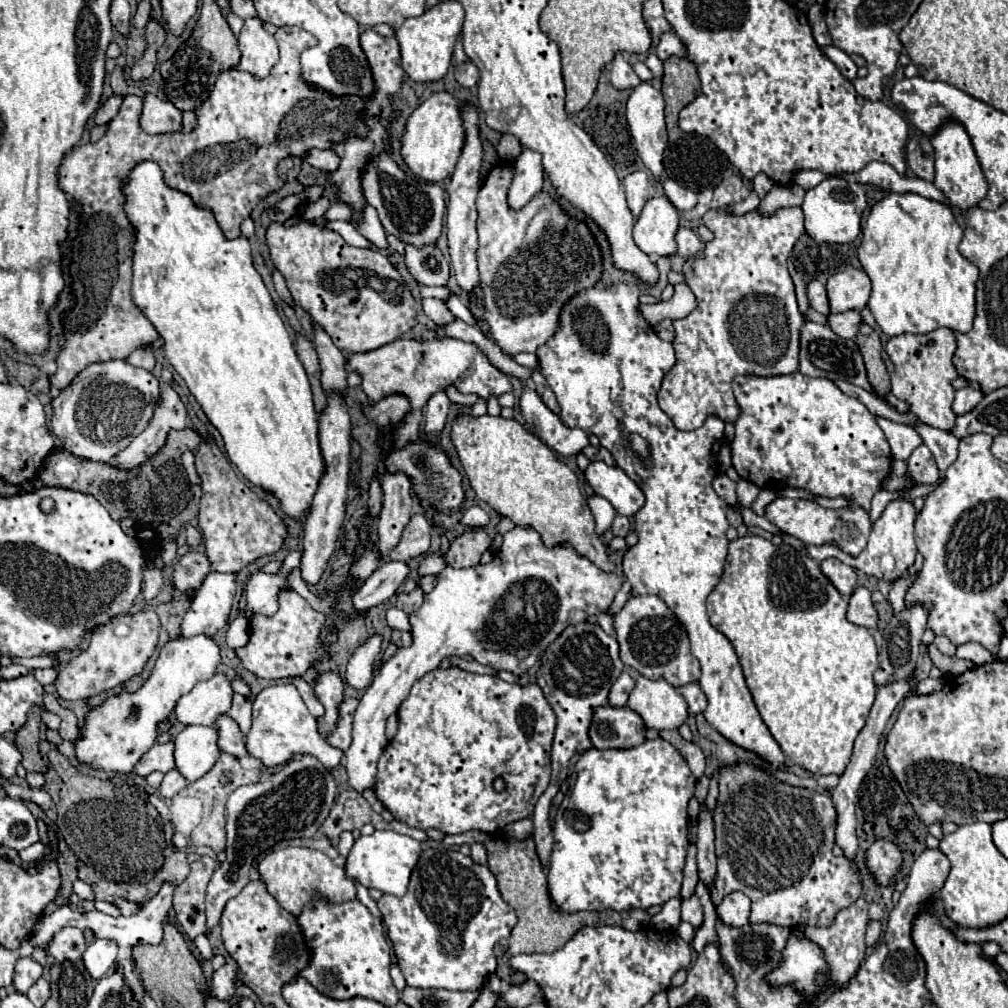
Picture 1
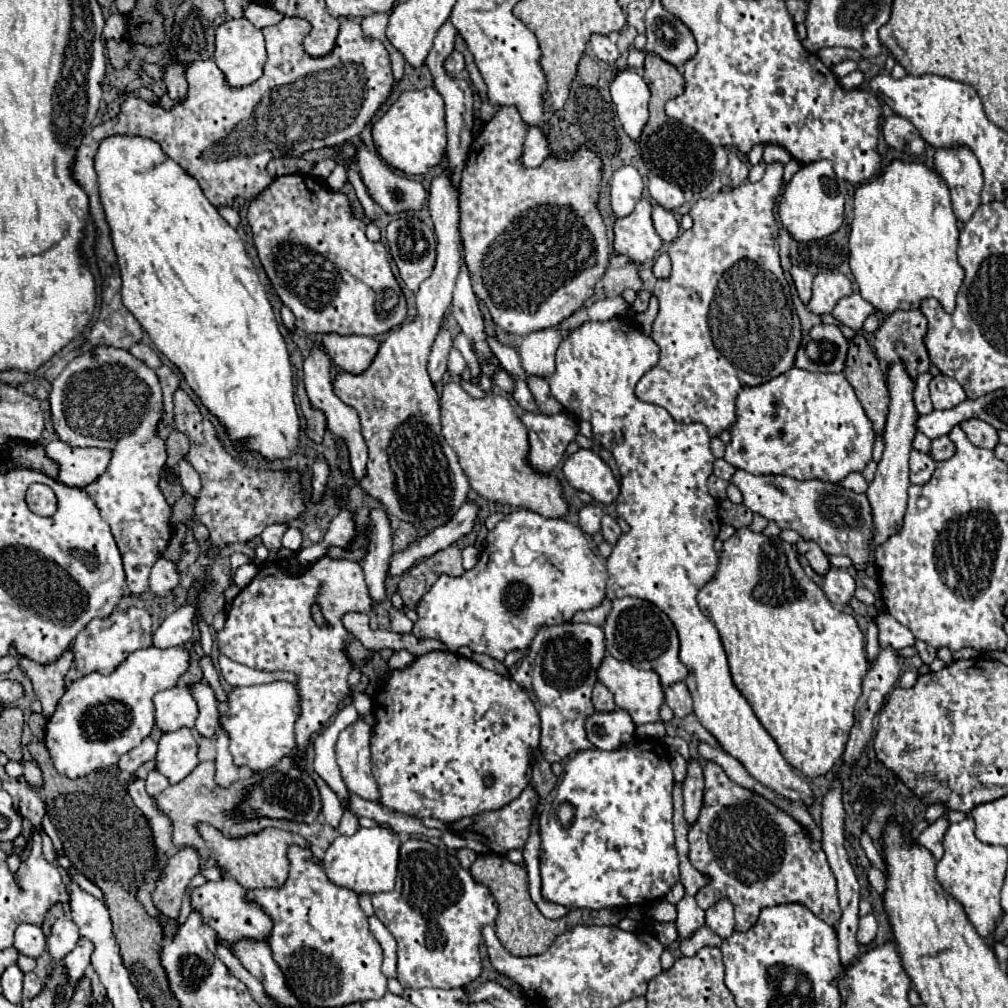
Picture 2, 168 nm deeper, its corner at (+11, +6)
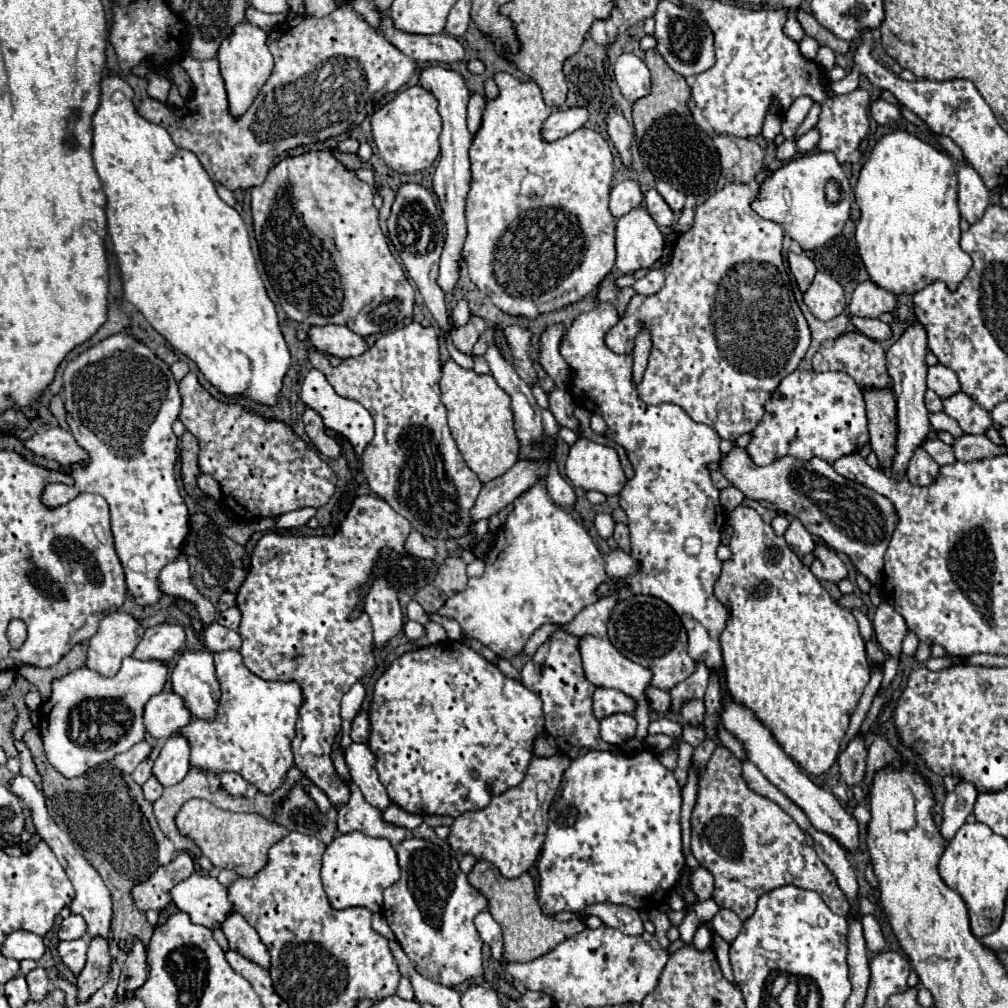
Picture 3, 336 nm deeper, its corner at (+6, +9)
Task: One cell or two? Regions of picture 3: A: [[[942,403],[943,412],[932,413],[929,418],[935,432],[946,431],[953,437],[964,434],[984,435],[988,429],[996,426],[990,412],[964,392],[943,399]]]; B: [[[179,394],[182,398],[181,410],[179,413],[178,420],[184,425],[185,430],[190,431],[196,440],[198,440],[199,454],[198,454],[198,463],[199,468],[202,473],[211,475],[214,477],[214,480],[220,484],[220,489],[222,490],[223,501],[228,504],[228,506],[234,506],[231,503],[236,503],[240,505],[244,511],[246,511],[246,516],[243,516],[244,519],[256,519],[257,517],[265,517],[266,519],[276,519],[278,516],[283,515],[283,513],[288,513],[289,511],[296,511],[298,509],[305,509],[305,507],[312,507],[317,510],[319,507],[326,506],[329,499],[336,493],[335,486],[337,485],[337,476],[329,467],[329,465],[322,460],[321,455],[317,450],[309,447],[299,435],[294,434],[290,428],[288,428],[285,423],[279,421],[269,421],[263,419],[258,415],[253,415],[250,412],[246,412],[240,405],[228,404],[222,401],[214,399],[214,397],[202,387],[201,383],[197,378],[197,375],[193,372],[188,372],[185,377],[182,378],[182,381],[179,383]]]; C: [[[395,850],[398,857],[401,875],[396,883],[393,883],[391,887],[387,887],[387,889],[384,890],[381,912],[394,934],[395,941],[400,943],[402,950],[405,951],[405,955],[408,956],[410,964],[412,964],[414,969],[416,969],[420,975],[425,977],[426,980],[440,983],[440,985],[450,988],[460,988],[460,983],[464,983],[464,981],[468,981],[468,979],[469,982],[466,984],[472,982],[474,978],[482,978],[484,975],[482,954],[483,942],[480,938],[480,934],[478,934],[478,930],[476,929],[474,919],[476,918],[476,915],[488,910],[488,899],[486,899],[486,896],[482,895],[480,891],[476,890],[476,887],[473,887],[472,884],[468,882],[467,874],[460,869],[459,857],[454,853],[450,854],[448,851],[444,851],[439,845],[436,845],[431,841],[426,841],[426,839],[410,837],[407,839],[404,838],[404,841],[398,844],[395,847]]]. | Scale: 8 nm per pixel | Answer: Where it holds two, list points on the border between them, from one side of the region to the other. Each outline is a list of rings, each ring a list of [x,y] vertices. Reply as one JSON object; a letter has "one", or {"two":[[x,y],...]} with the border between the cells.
{"A":{"two":[[943,412],[949,414],[964,433]]},"B":"one","C":"one"}

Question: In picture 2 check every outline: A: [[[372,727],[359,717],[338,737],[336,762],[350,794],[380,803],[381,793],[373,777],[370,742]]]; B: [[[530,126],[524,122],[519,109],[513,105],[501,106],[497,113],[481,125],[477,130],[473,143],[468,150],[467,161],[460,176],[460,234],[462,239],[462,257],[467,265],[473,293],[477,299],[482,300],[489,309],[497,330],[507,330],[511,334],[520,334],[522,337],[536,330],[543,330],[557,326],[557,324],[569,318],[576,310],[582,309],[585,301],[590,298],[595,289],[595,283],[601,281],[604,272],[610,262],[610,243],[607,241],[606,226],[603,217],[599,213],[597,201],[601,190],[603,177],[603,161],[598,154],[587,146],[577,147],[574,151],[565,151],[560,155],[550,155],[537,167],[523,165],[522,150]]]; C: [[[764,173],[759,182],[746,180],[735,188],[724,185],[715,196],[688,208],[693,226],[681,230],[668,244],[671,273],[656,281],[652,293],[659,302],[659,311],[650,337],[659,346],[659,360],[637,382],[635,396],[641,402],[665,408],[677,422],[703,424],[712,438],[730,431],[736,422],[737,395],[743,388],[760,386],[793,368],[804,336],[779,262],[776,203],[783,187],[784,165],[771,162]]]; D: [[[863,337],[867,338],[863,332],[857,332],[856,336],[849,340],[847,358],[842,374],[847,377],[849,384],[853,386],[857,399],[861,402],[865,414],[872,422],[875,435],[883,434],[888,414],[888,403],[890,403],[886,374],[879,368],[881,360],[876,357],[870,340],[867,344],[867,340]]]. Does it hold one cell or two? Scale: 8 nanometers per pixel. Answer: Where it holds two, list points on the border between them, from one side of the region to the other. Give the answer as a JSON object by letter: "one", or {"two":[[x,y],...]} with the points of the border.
{"A":"one","B":"one","C":"one","D":"one"}

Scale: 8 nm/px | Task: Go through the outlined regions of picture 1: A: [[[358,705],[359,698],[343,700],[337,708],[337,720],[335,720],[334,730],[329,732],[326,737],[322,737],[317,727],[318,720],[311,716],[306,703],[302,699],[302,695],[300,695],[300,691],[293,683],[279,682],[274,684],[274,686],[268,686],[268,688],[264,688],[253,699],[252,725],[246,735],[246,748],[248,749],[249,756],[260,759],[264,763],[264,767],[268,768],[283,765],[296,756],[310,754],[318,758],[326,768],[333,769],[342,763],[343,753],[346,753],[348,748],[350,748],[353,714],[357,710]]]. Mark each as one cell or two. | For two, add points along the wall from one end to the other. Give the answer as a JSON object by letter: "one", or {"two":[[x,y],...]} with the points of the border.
{"A":{"two":[[325,737],[324,739],[327,743],[336,747],[342,753]]}}

